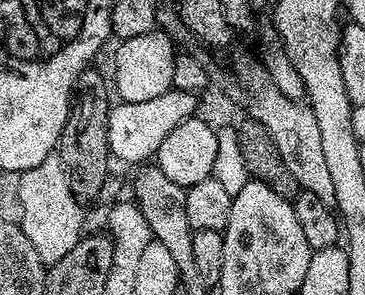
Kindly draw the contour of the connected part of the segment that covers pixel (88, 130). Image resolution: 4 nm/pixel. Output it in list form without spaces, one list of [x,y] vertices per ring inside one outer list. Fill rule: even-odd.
[[[87,68],[77,77],[75,97],[69,108],[67,124],[63,124],[61,140],[57,144],[56,153],[61,159],[67,180],[71,184],[71,192],[77,201],[88,204],[92,198],[101,194],[105,181],[109,178],[109,141],[107,140],[107,124],[111,101],[111,86],[99,71]]]

